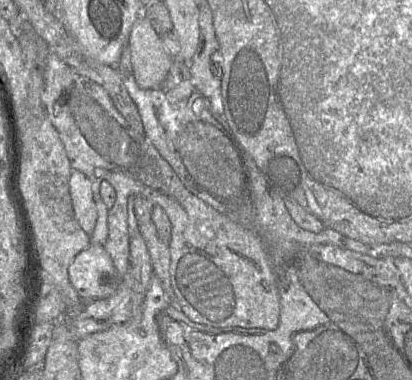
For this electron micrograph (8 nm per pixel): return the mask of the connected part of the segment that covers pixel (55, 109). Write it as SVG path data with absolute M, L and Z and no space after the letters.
M49 48L44 65L44 80L45 88L41 101L48 118L59 133L72 170L82 172L89 179L94 202L103 202L100 197L102 181L107 181L115 191L115 203L108 210L108 236L104 247L120 278L125 277L130 268L127 202L129 198L144 197L153 206L161 207L170 222L170 282L179 310L191 322L216 328L277 328L280 319L280 295L267 253L268 242L330 244L364 254L369 254L368 251L377 246L352 239L328 227L321 232L302 229L290 216L284 199L270 188L254 160L245 153L243 160L247 185L244 197L252 204L255 227L252 230L244 228L189 192L146 136L144 140L138 140L138 135L131 130L124 117L118 112L106 90L95 81L78 74Z

